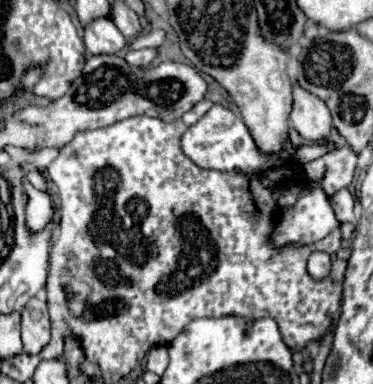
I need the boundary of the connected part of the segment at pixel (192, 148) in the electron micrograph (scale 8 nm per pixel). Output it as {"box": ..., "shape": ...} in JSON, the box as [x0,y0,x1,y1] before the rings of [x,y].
{"box":[182,104,296,172],"shape":[[[214,104],[210,108],[210,112],[198,120],[194,126],[190,126],[184,134],[182,134],[182,152],[200,168],[206,170],[220,170],[220,172],[264,172],[264,170],[272,170],[272,168],[280,168],[284,164],[288,164],[288,160],[292,160],[296,148],[286,142],[284,152],[276,154],[276,156],[266,156],[262,152],[258,152],[246,124],[242,122],[242,118],[234,116],[228,108]]]}

